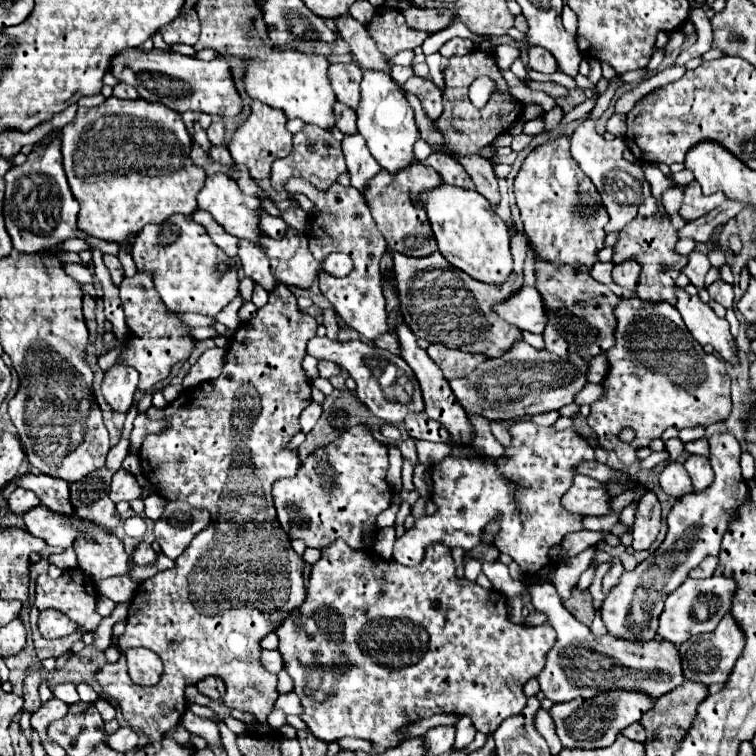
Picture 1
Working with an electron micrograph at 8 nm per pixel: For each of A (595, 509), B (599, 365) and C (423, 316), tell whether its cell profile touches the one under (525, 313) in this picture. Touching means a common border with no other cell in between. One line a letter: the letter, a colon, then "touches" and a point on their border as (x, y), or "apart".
A: apart
B: apart
C: touches (503, 318)

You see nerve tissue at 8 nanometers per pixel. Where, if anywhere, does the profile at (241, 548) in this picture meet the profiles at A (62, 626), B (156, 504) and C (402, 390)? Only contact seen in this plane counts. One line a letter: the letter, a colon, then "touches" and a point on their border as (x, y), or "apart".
A: apart
B: touches (161, 496)
C: touches (307, 342)

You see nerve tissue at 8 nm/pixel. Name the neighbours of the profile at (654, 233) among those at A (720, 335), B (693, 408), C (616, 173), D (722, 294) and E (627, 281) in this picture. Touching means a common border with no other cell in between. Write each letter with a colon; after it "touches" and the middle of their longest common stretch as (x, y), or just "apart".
A: touches (674, 295)
B: touches (655, 301)
C: touches (636, 213)
D: apart
E: touches (640, 269)

